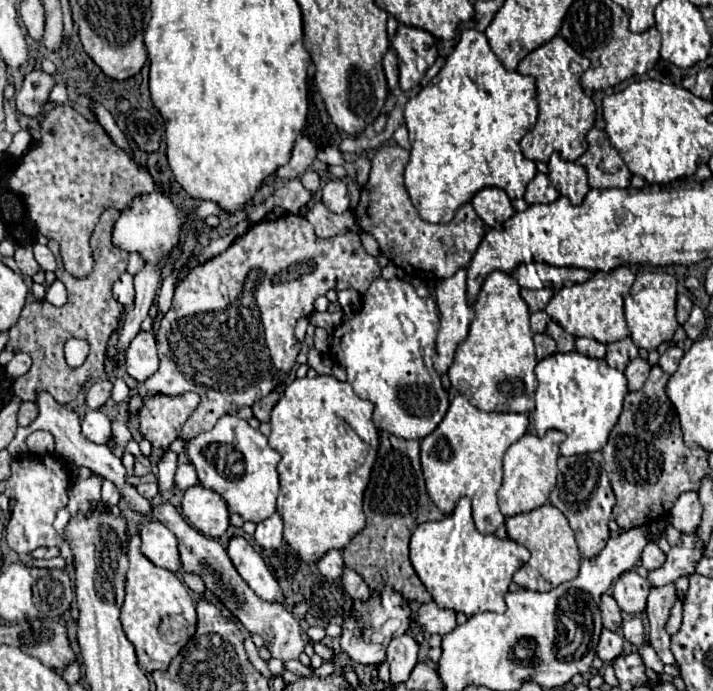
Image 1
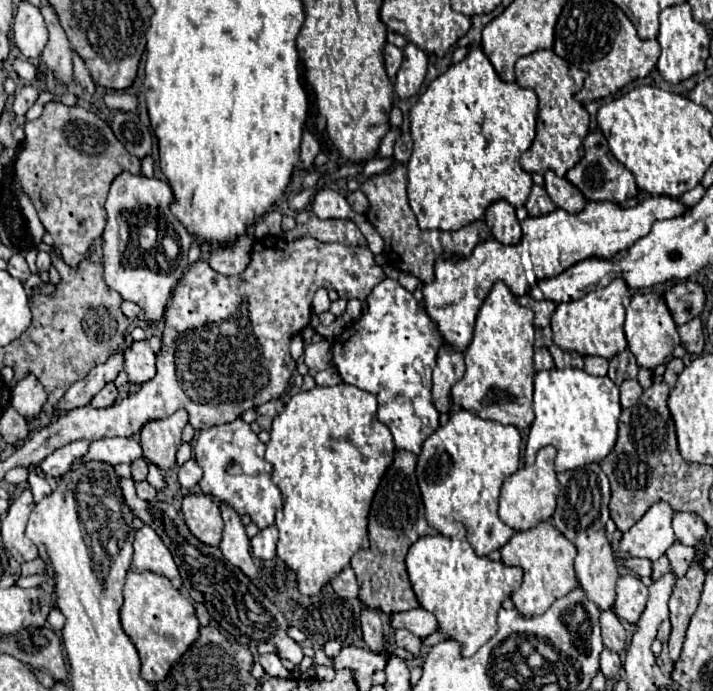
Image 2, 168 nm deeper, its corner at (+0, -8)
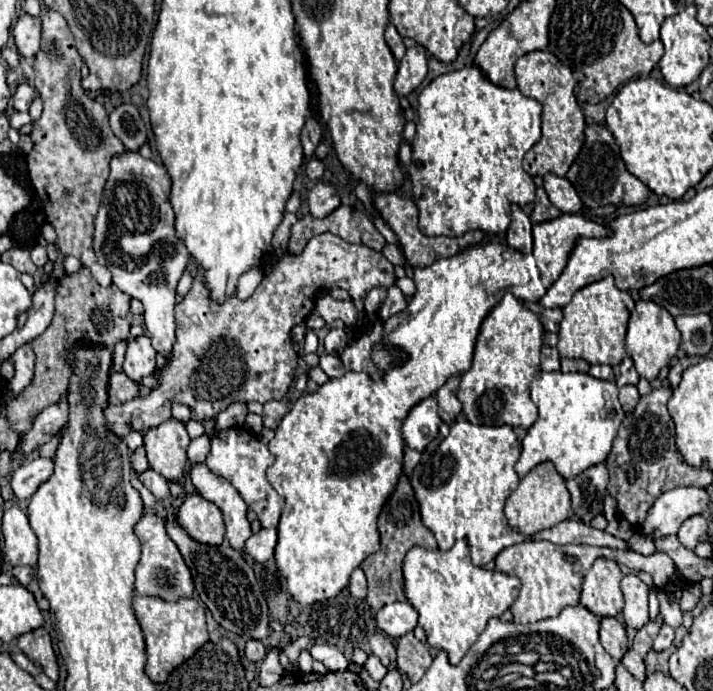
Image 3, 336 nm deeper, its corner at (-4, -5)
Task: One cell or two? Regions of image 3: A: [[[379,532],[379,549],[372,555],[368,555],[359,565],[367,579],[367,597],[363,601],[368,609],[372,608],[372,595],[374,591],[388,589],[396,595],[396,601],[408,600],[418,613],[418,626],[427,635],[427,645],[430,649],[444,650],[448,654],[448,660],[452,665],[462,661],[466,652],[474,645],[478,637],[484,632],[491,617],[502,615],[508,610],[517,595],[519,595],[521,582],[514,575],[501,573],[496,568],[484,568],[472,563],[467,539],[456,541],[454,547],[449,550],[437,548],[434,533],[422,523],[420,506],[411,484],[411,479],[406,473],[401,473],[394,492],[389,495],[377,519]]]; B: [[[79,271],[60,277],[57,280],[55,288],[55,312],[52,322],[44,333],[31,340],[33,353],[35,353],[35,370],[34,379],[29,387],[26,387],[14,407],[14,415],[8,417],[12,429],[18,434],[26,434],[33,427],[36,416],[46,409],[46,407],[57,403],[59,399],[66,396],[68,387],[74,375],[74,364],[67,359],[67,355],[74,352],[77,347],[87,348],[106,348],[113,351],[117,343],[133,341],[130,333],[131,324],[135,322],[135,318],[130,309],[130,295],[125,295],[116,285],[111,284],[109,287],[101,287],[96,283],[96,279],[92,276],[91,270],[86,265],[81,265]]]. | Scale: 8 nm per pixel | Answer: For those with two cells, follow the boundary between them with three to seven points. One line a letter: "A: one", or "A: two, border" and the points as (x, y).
A: two, border (436, 548), (431, 549), (415, 545), (404, 556), (402, 563), (403, 592), (407, 599)
B: one

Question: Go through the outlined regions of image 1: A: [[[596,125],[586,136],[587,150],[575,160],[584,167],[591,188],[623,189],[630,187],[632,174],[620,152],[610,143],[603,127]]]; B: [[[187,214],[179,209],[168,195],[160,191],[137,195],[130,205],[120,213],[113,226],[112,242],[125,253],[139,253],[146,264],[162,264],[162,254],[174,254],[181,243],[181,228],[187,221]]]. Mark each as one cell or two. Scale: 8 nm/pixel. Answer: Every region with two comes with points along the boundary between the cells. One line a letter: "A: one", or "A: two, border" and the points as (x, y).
A: one
B: one

